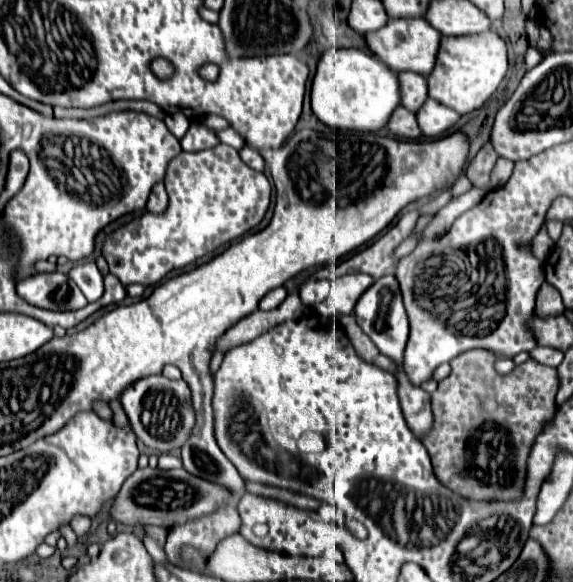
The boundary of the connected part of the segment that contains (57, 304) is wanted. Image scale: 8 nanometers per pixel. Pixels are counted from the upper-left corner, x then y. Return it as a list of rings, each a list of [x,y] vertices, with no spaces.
[[[36,273],[20,279],[18,295],[30,305],[52,309],[52,311],[72,311],[82,309],[88,301],[78,289],[78,285],[64,273]]]

